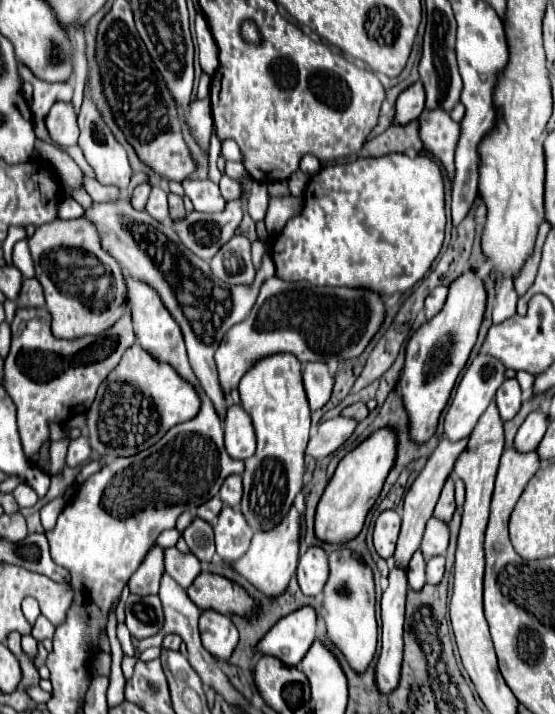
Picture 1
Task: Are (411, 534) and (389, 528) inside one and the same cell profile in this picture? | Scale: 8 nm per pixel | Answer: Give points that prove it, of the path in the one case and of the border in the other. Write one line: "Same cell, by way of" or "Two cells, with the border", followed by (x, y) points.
Two cells, with the border (390, 561), (391, 558), (394, 556), (396, 545), (399, 539), (399, 534), (401, 531), (401, 514)

